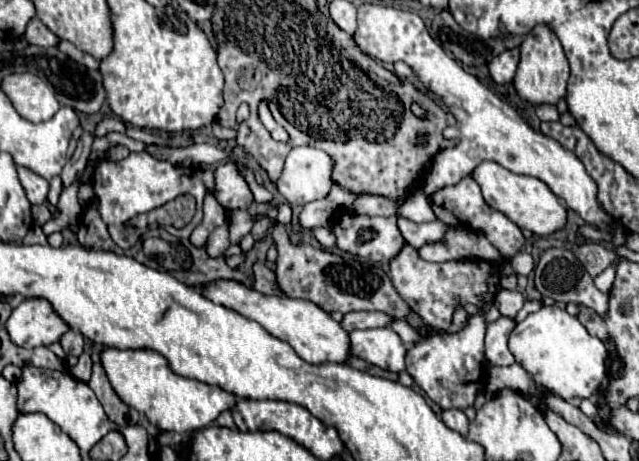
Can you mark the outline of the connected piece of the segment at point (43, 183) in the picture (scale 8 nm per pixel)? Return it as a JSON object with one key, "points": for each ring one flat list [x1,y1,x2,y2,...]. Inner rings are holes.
{"points":[[18,167,18,179,26,191,30,203,44,203,48,195,48,181,26,167]]}

